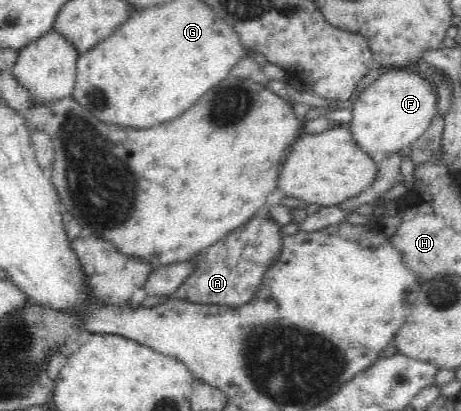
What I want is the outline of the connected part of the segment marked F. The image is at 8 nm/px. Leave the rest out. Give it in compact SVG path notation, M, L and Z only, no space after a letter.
M391 68L388 73L379 75L366 91L360 92L358 98L350 105L350 109L352 120L348 123L348 129L356 146L375 159L385 158L410 148L425 134L436 115L436 87L430 84L428 78L424 78L424 74L420 75L414 69Z

